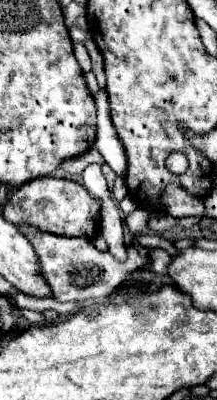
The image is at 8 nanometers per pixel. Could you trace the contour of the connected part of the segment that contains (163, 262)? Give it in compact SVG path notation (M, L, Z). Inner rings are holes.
M152 249L152 265L150 265L150 271L164 275L168 271L170 259L172 257L164 249Z

